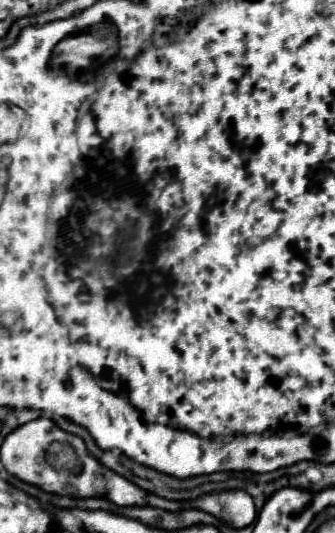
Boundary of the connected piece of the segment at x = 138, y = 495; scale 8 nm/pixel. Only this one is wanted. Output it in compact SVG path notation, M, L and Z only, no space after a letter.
M104 471L106 475L106 497L116 505L148 505L148 493L142 491L138 485L128 481L126 477Z

